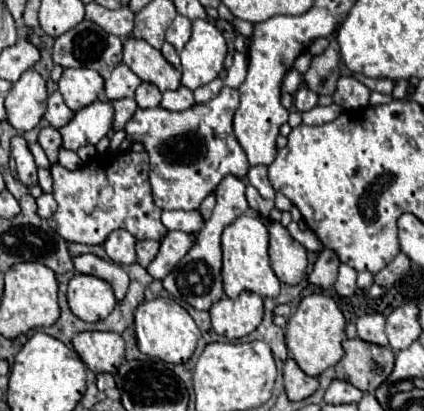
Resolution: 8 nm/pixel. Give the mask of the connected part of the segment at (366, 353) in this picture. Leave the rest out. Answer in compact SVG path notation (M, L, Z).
M355 337L345 339L343 349L345 357L335 365L337 379L355 385L363 393L373 393L389 379L395 365L391 347L379 347Z

